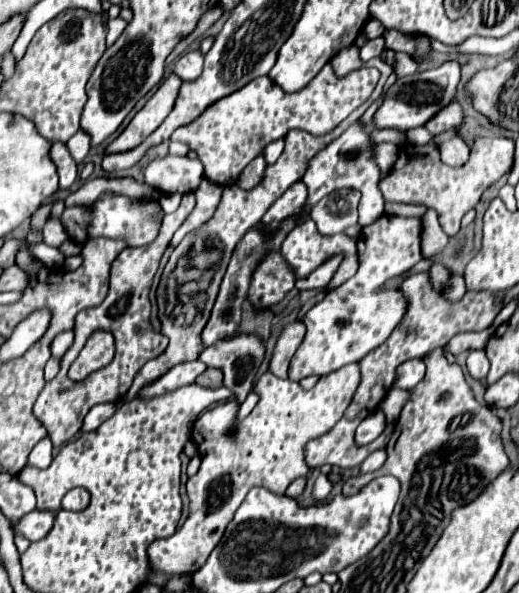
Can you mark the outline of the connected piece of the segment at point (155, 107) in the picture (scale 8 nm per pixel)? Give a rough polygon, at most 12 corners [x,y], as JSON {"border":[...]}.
{"border":[[170,74],[104,154],[140,146],[170,114],[182,80]]}

